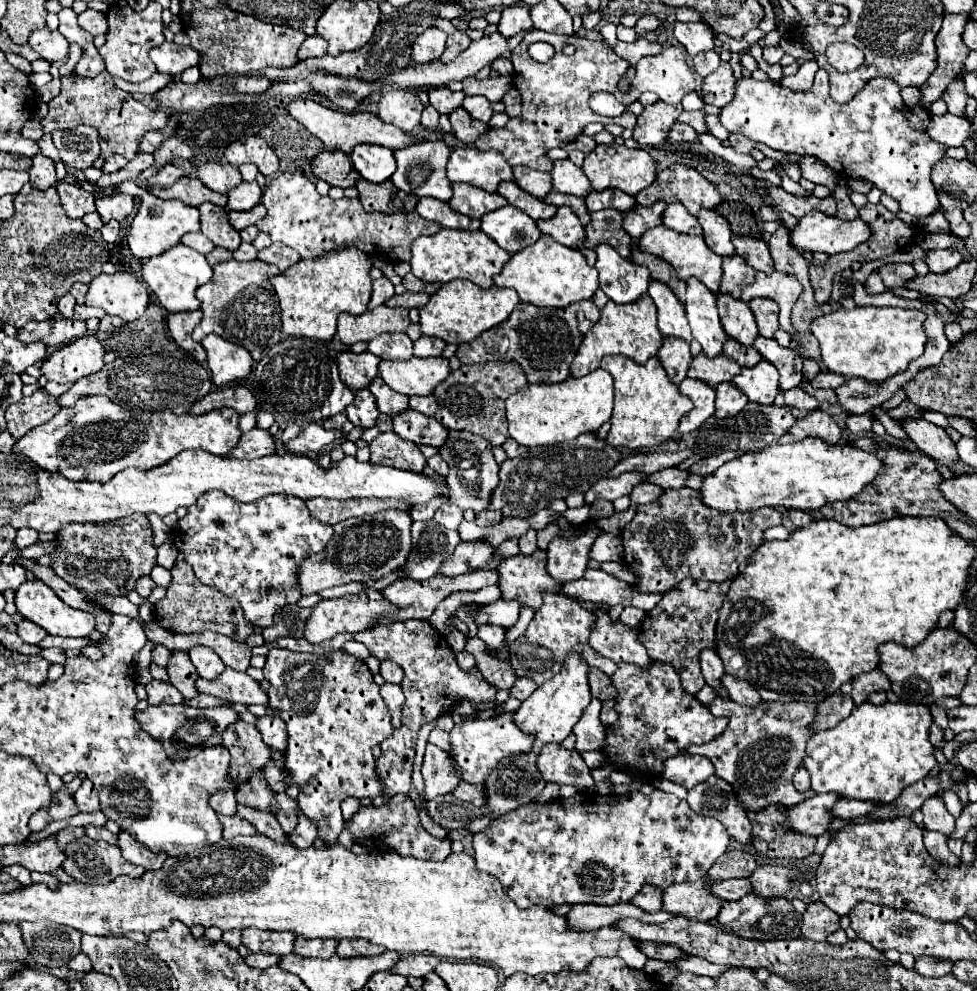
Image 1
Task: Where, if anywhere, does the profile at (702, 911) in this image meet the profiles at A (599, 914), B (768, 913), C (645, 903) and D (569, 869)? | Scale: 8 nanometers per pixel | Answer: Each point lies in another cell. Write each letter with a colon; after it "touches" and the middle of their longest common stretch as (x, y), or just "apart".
A: touches (668, 912)
B: touches (719, 911)
C: touches (661, 900)
D: touches (684, 882)

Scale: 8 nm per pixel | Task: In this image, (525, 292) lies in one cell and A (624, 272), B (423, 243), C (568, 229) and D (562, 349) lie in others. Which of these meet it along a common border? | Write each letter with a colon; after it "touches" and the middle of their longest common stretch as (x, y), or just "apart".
A: touches (597, 275)
B: touches (501, 270)
C: touches (571, 247)
D: touches (554, 308)

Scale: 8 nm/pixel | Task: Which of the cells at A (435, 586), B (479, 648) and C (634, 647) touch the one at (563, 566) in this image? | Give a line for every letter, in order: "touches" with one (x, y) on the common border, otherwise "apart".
A: apart
B: apart
C: apart

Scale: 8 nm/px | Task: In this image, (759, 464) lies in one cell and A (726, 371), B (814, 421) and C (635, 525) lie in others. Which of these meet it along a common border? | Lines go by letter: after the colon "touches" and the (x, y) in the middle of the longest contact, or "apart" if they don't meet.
A: apart
B: touches (805, 438)
C: touches (729, 512)

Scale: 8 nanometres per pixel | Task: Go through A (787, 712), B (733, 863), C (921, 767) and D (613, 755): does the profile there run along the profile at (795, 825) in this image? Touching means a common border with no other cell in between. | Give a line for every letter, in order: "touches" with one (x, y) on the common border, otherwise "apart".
A: touches (798, 803)
B: apart
C: touches (829, 792)
D: apart

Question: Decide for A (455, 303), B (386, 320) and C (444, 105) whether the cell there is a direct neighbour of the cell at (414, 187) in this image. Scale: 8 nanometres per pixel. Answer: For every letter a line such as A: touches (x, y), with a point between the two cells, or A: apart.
A: apart
B: apart
C: apart

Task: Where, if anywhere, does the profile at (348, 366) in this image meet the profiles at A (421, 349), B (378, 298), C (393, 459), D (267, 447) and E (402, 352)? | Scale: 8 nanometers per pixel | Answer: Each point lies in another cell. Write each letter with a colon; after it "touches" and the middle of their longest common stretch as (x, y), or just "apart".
A: apart
B: apart
C: apart
D: apart
E: touches (374, 354)

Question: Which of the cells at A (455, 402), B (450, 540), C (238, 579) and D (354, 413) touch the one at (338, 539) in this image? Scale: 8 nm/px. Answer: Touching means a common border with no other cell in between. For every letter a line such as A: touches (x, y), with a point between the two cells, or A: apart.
A: apart
B: touches (411, 547)
C: touches (309, 556)
D: apart

